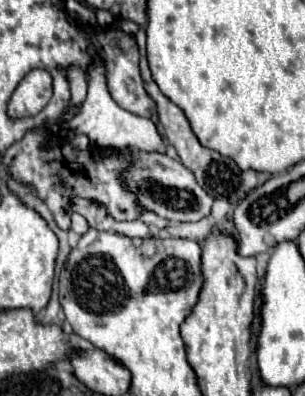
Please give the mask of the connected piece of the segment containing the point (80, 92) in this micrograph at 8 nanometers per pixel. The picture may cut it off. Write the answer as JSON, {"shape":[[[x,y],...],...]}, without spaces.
{"shape":[[[69,68],[67,70],[67,78],[71,82],[71,92],[73,92],[73,104],[81,104],[85,100],[87,94],[87,80],[85,80],[85,72],[81,68]]]}

